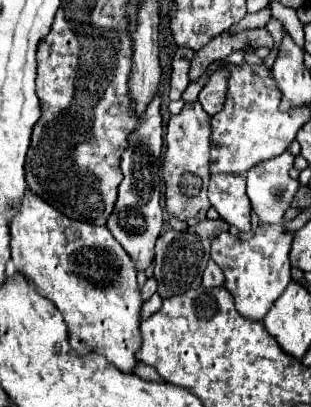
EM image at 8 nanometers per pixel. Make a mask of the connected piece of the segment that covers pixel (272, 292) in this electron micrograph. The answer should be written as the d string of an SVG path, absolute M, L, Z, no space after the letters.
M260 225L250 241L240 241L236 235L220 233L212 241L210 257L224 271L224 287L234 297L236 311L250 319L262 321L270 311L272 303L282 295L286 285L292 281L290 277L290 245L292 233L288 233L282 225Z

